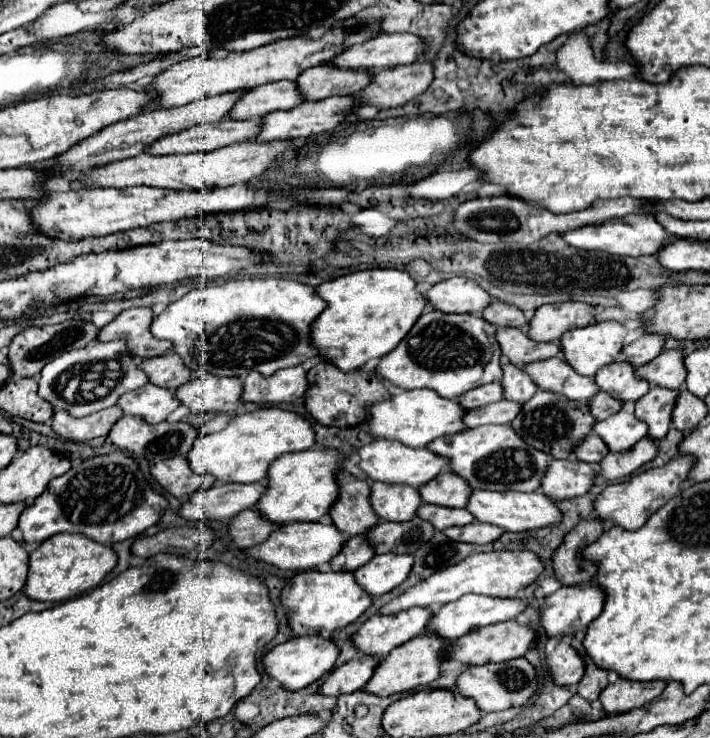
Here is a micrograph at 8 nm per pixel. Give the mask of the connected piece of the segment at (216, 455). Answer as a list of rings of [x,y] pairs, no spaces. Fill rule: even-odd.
[[[259,407],[251,413],[235,415],[231,423],[219,433],[201,435],[195,441],[189,459],[193,471],[213,475],[223,483],[253,483],[267,479],[267,469],[279,455],[305,451],[313,445],[315,431],[303,415],[279,407]]]

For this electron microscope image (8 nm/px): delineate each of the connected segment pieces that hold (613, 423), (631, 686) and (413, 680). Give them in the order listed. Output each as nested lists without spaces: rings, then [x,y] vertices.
[[[627,402],[617,415],[599,421],[593,427],[611,451],[627,451],[645,437],[645,431],[649,431],[649,427],[635,417],[634,405],[634,402]]]
[[[617,679],[615,683],[607,685],[599,701],[603,703],[603,709],[607,713],[621,713],[621,711],[631,711],[637,707],[643,707],[645,703],[651,703],[657,699],[667,683],[653,681],[653,683],[629,683],[627,679]]]
[[[417,635],[417,639],[411,639],[409,643],[403,643],[401,647],[393,649],[377,667],[375,675],[365,685],[365,691],[387,697],[395,693],[413,691],[417,687],[425,687],[433,683],[441,675],[441,655],[445,653],[445,647],[451,647],[453,641],[449,639],[437,639],[437,635]]]

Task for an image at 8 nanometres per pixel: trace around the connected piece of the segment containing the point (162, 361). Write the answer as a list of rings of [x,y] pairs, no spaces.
[[[167,353],[153,359],[145,359],[141,369],[149,375],[151,383],[165,387],[169,391],[175,391],[177,387],[185,385],[191,375],[189,367],[181,363],[181,357],[177,353]]]

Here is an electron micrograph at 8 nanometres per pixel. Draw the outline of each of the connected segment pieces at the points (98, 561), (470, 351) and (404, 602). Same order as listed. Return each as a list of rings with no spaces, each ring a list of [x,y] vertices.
[[[53,535],[41,543],[29,557],[27,597],[35,601],[67,601],[95,589],[117,565],[117,553],[111,545],[97,543],[85,535]]]
[[[437,309],[425,311],[409,335],[381,359],[375,373],[401,389],[427,387],[445,399],[459,399],[459,395],[475,387],[501,381],[501,355],[497,353],[493,335],[495,327],[477,315],[453,315]]]
[[[491,551],[491,553],[473,553],[461,563],[447,567],[445,571],[437,571],[437,575],[431,575],[429,579],[417,583],[411,587],[411,591],[405,591],[401,597],[393,599],[391,603],[383,605],[381,615],[389,615],[401,609],[409,607],[435,607],[445,605],[451,601],[461,599],[469,591],[477,591],[477,595],[489,595],[489,597],[515,597],[521,589],[529,587],[545,569],[545,563],[537,559],[533,551]]]

